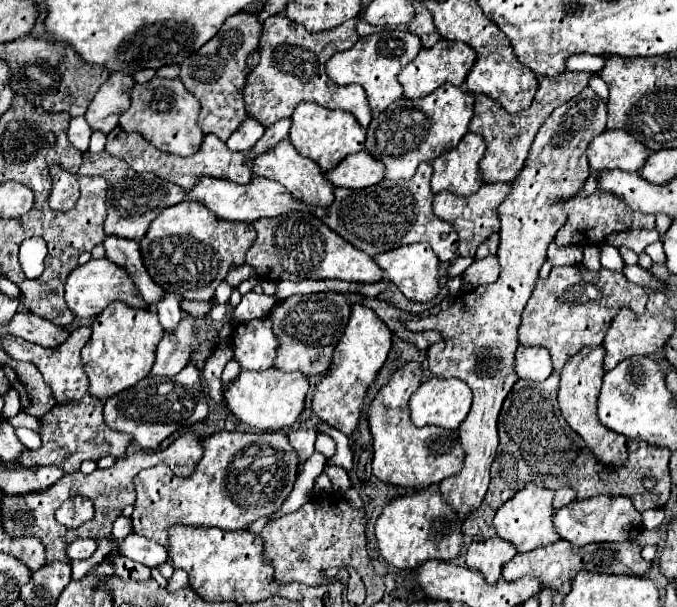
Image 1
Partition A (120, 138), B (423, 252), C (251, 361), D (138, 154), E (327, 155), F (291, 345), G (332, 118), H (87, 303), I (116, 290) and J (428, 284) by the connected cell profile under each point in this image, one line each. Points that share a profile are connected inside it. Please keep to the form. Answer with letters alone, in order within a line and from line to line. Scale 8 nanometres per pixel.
A D
B J
C
E G
F
H I

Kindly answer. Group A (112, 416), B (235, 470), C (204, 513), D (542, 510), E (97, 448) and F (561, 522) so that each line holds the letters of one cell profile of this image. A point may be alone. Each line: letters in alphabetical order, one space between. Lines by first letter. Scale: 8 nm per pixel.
A
B C
D
E
F

